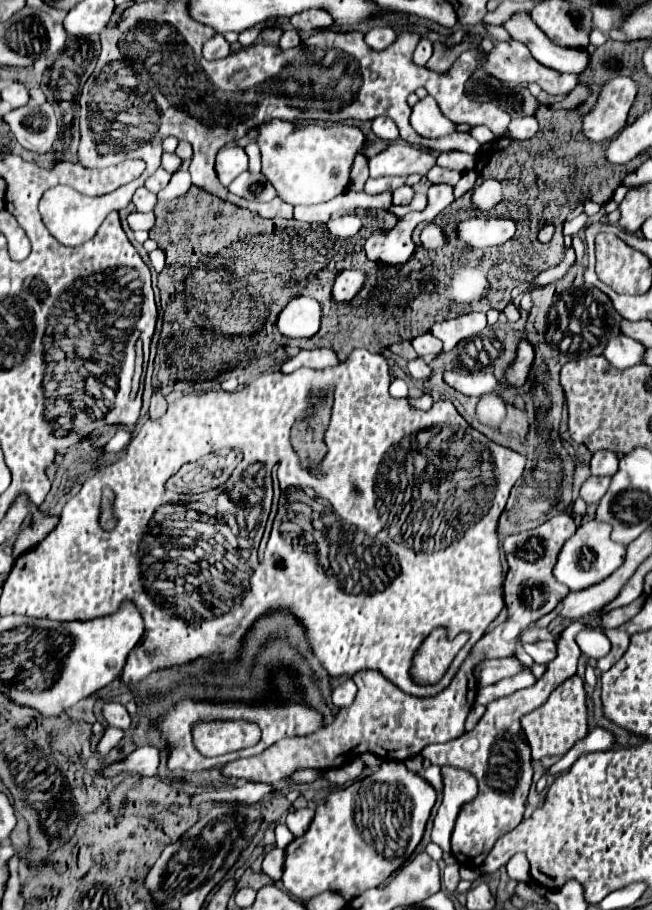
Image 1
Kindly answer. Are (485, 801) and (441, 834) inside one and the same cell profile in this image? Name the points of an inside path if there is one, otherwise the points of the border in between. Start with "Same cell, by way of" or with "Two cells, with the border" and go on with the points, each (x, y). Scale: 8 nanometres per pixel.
Two cells, with the border (474, 776), (477, 779), (477, 783), (479, 783), (479, 793), (476, 794), (472, 801), (463, 805), (451, 835), (450, 852), (455, 859)

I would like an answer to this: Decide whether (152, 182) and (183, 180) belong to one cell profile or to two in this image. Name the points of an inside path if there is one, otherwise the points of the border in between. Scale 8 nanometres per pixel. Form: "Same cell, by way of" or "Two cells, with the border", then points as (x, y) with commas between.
Two cells, with the border (156, 194), (159, 193), (161, 189), (164, 189), (167, 186), (167, 183), (169, 183), (169, 181), (171, 180), (172, 174)

